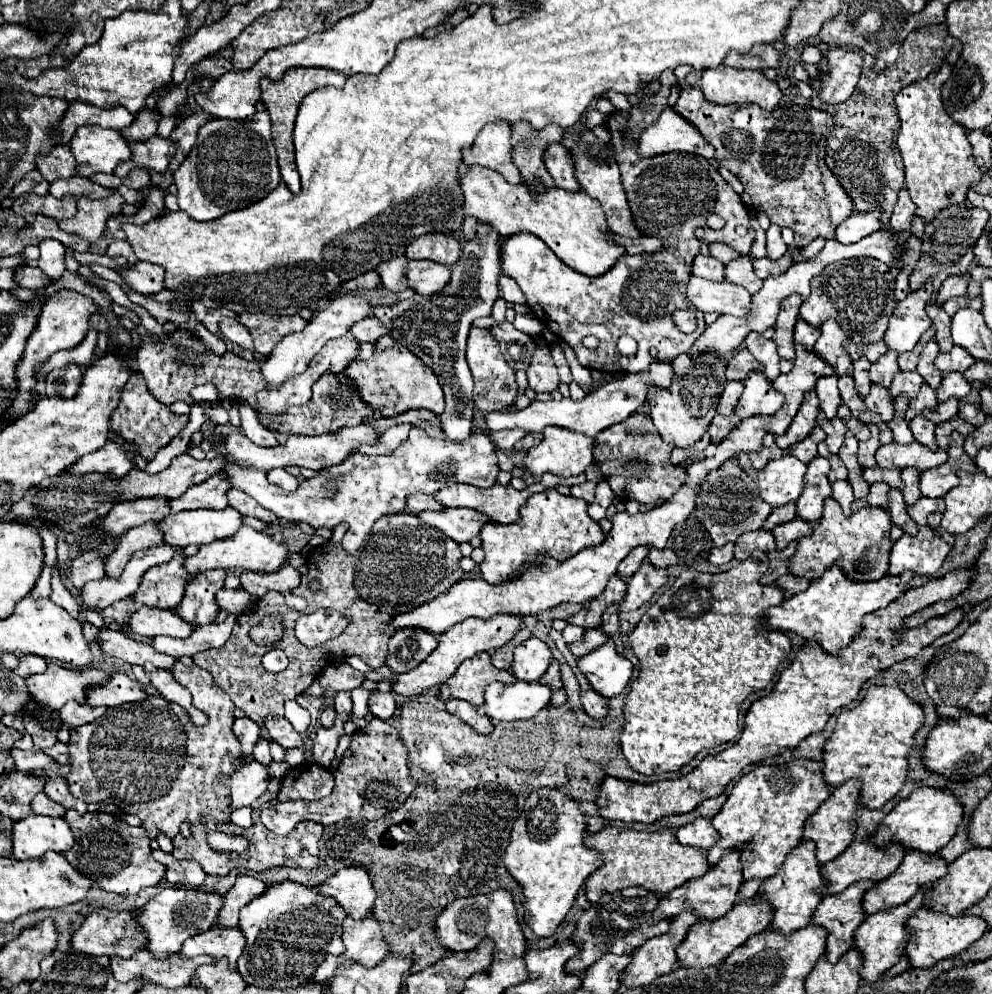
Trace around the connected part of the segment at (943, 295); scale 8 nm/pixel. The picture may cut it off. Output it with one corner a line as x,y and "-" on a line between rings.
961,274
961,276
951,276
951,278
947,278
947,280
943,282
939,294
935,294
935,304
943,306
949,298
965,294
967,284
969,284
969,274

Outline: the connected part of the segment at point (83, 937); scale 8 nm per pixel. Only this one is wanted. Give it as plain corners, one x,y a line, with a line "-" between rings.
105,908
89,914
71,938
71,948
75,952
89,954
89,956
105,954
105,956
129,958
129,956
133,956
135,950
143,948
143,944
145,944
145,932
141,932
133,912
111,912

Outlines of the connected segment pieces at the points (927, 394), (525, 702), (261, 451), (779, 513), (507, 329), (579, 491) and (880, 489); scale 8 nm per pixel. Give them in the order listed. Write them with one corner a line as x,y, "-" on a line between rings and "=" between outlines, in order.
927,384
921,386
921,392
915,400
909,402
909,410
907,410
907,416
905,420
911,422
919,412
923,412
925,408
937,408
937,398
935,398
935,390
929,388
=
493,682
485,688
485,704
481,706
481,714
485,714
493,724
529,720
545,708
549,700
551,690
537,682
515,682
511,686
=
359,424
353,428
345,428
345,432
331,432
321,436
289,436
285,446
275,446
275,448
261,448
251,440
247,440
243,434
229,434
225,438
223,454
229,462
241,464
245,468
263,470
263,472
269,472
273,468
285,468
285,466
303,466
311,470
321,470
321,468
341,464
349,454
357,452
361,444
373,446
377,442
379,442
379,436
373,436
373,428
369,428
369,424
=
785,504
785,506
781,506
781,508
775,508
775,510
769,514
769,518
765,520
763,528
765,528
765,530
773,530
773,528
779,526
779,524
791,522
795,516
797,516
797,514
795,514
795,504
=
501,322
499,326
495,326
493,330
493,336
495,336
495,340
499,342
499,346
501,346
501,350
503,352
507,352
507,346
509,344
521,344
523,346
523,362
513,362
513,358
511,356
507,356
507,362
509,362
509,366
513,368
513,370
527,370
529,368
529,364
531,364
531,356
533,356
533,352
535,352
535,342
533,342
533,338
529,336
529,334
525,334
525,332
519,332
513,324
509,324
509,322
=
583,482
583,484
575,484
571,486
571,496
575,498
583,498
585,502
591,502
595,498
595,482
=
873,484
871,492
863,498
863,500
855,500
851,504
853,510
857,510
859,506
879,506
879,508
887,508
887,492
889,486
887,484

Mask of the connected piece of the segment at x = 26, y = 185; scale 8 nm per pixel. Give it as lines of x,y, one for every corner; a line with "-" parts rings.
31,170
31,172
27,172
25,178
11,190
9,198
19,198
19,196
23,196
23,194
39,194
39,196
43,196
43,194
47,194
47,190
49,190
49,182
47,182
37,170

